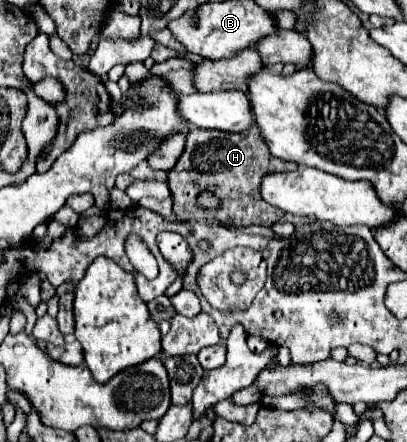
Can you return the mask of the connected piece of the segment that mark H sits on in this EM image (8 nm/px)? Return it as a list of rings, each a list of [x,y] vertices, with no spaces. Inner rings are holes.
[[[249,127],[241,133],[225,133],[215,129],[191,129],[187,133],[187,145],[179,163],[169,171],[167,185],[173,199],[173,213],[181,221],[209,219],[223,225],[275,225],[285,211],[275,209],[261,197],[261,179],[267,173],[295,171],[297,163],[287,163],[269,155],[267,147],[259,139],[259,129]],[[201,191],[209,191],[219,199],[219,209],[201,209],[197,197]]]

